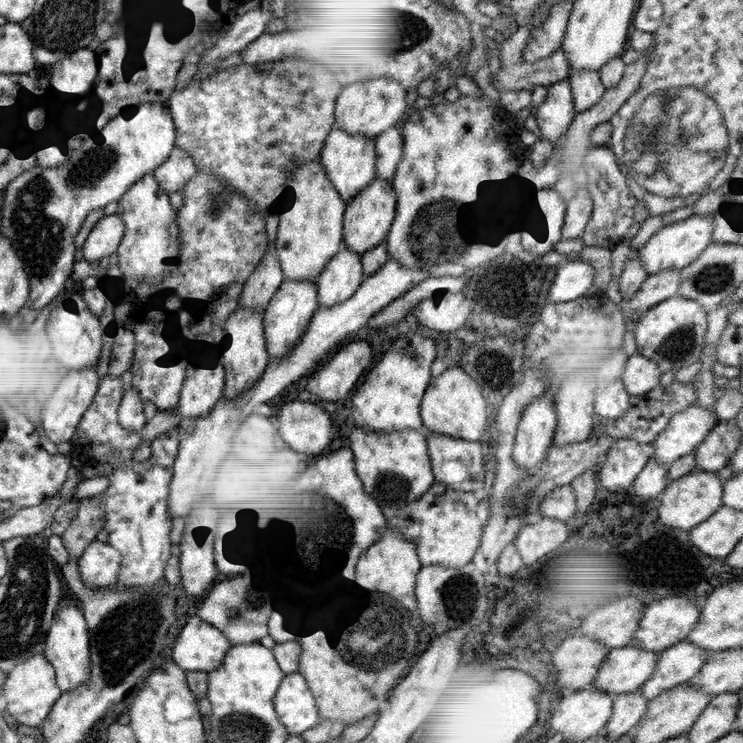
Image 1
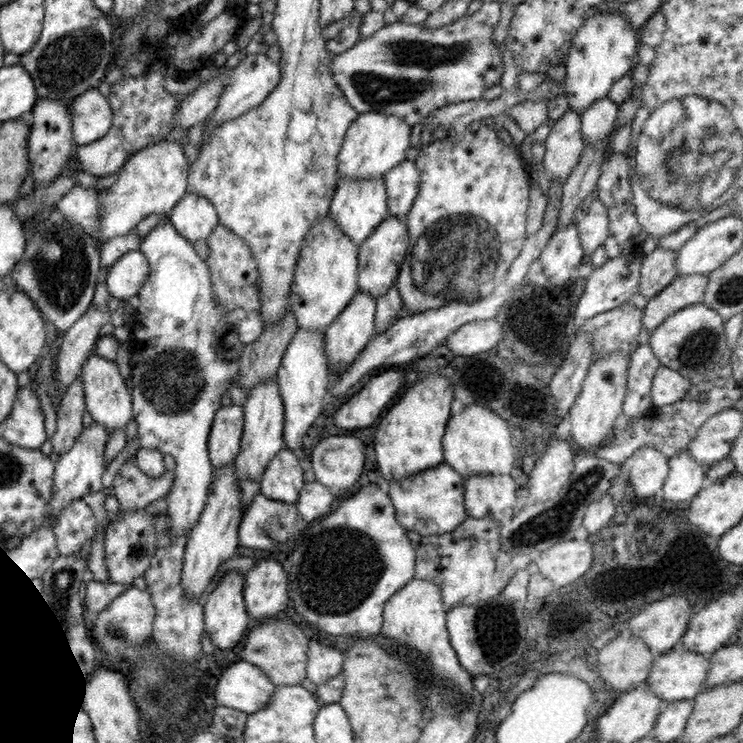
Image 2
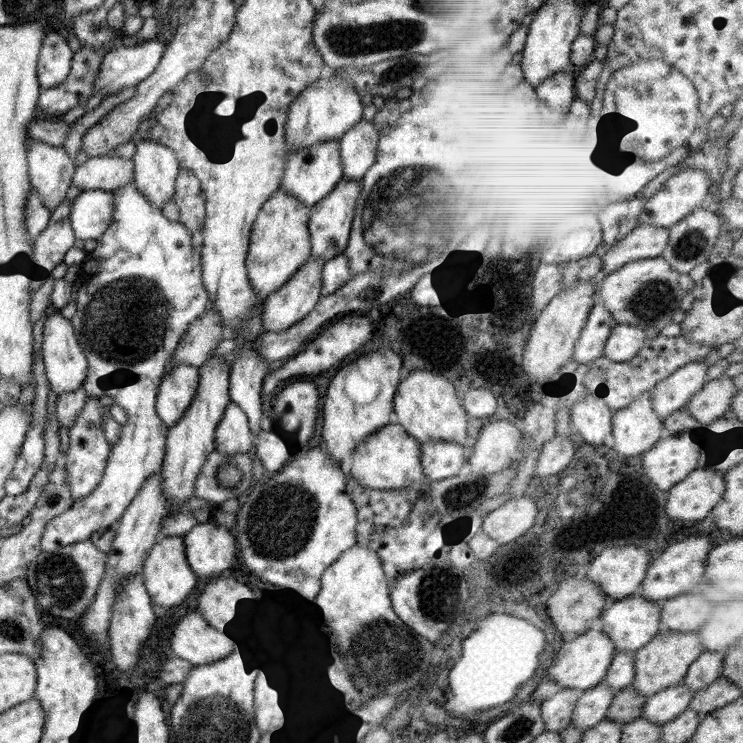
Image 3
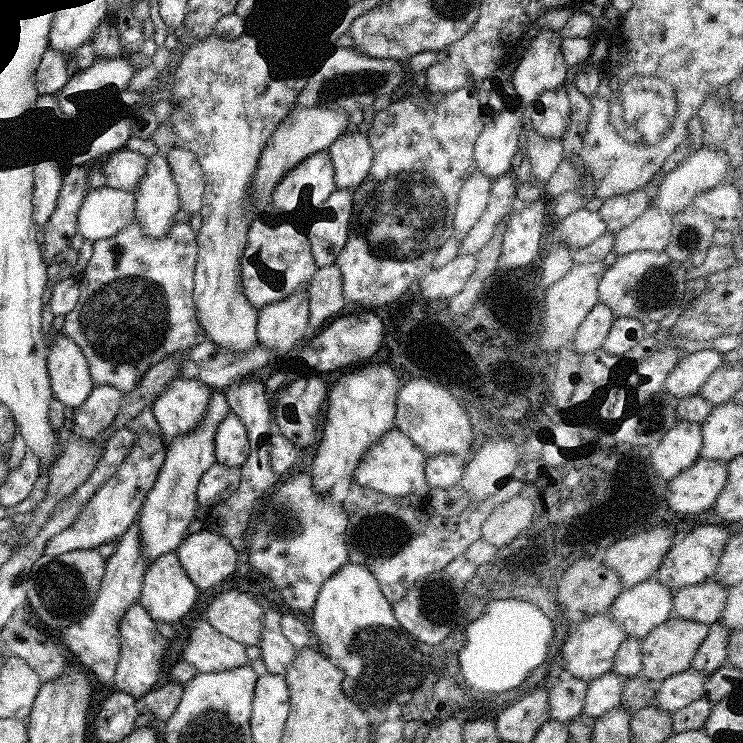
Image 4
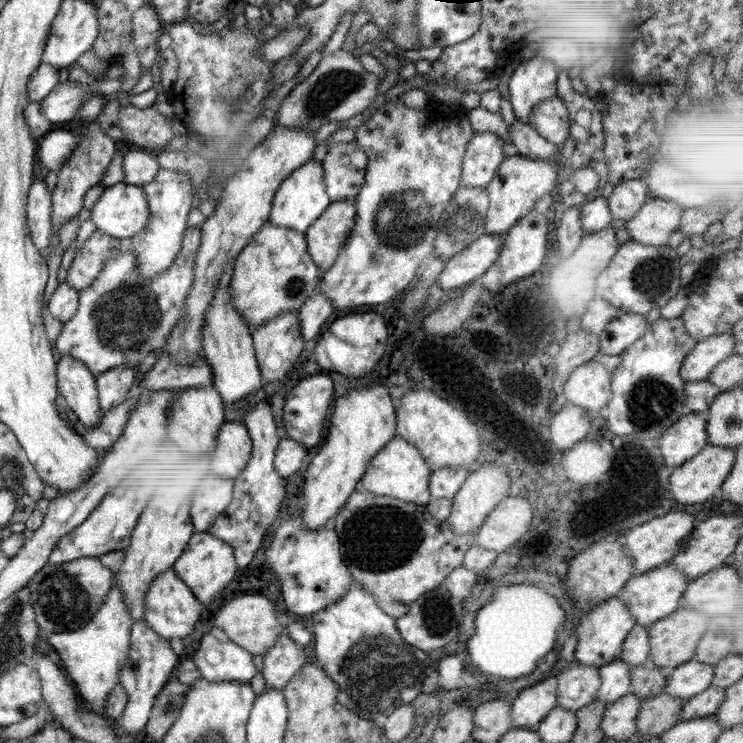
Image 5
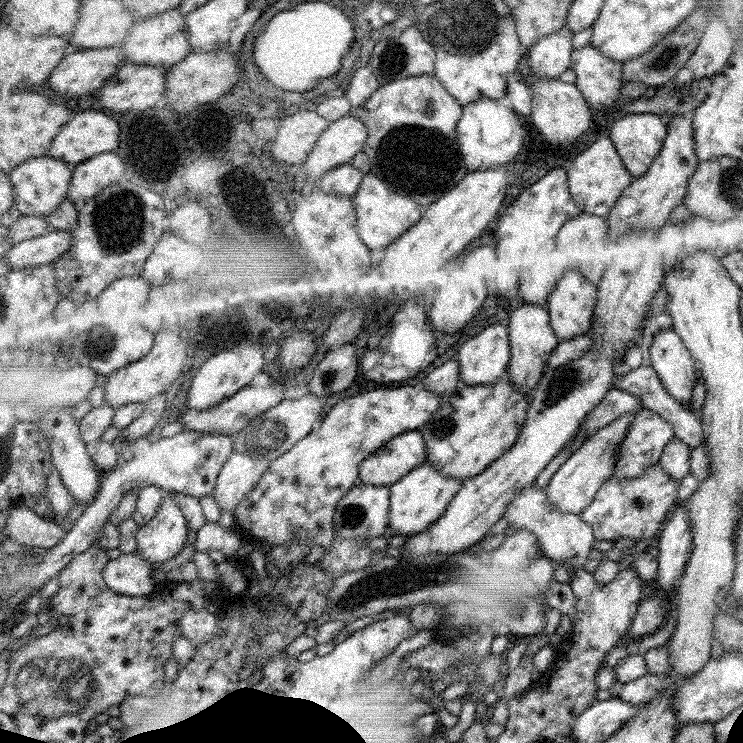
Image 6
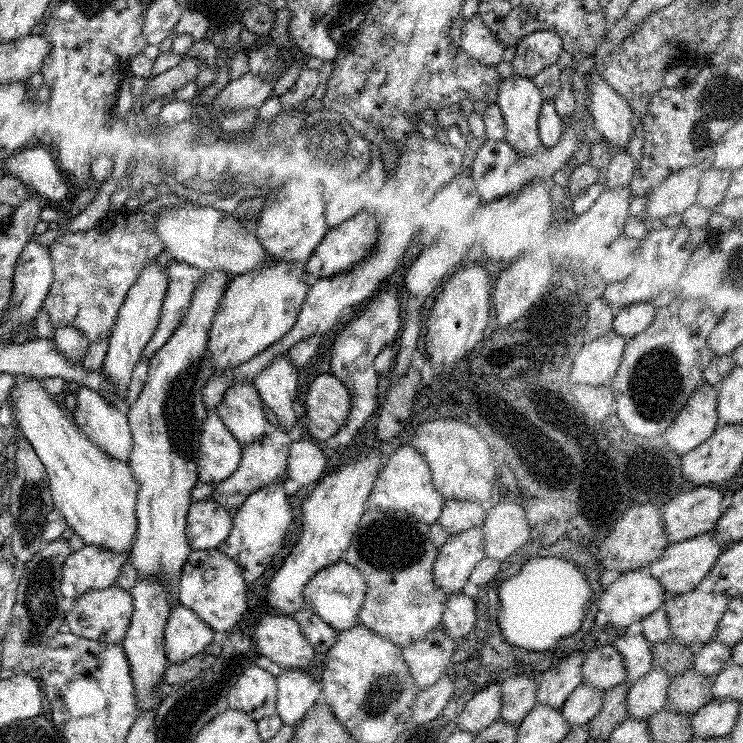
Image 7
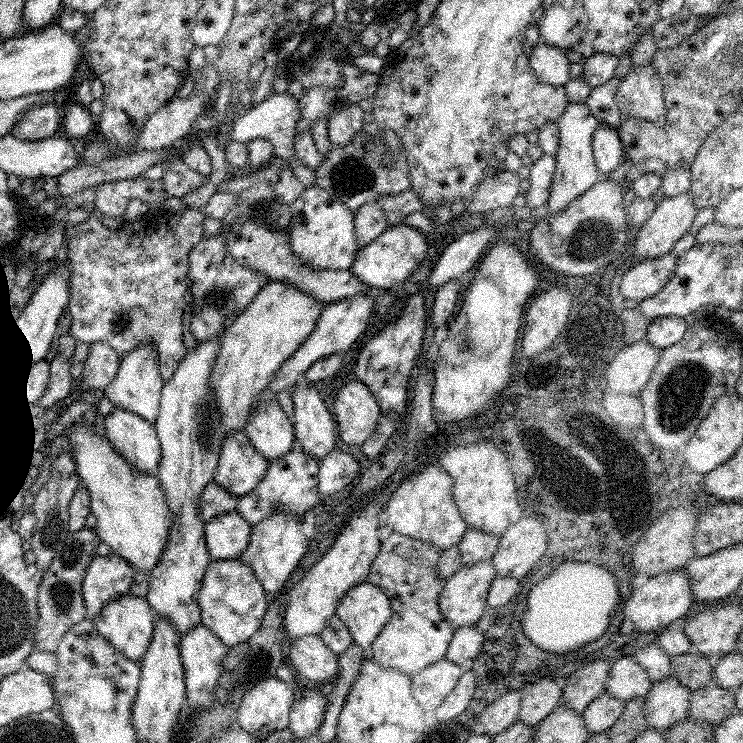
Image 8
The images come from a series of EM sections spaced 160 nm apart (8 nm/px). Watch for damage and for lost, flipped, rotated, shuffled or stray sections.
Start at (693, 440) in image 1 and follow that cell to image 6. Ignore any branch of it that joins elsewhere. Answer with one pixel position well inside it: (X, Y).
(30, 253)

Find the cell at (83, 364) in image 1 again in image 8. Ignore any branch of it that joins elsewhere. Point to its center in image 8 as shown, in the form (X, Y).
(135, 439)

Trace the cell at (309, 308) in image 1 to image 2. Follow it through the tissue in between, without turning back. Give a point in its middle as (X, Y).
(302, 379)

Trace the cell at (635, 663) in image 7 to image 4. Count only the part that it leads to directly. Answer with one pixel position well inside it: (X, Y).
(604, 693)

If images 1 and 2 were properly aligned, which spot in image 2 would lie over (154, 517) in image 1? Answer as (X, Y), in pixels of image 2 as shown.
(183, 553)

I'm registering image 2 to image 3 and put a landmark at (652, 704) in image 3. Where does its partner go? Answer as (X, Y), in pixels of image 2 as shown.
(714, 742)

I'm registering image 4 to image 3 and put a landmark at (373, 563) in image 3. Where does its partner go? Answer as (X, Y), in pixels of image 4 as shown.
(373, 563)

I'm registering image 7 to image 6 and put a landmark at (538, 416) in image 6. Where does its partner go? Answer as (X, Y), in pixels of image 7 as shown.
(212, 325)

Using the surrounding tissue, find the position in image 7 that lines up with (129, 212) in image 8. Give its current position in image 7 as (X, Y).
(93, 217)

